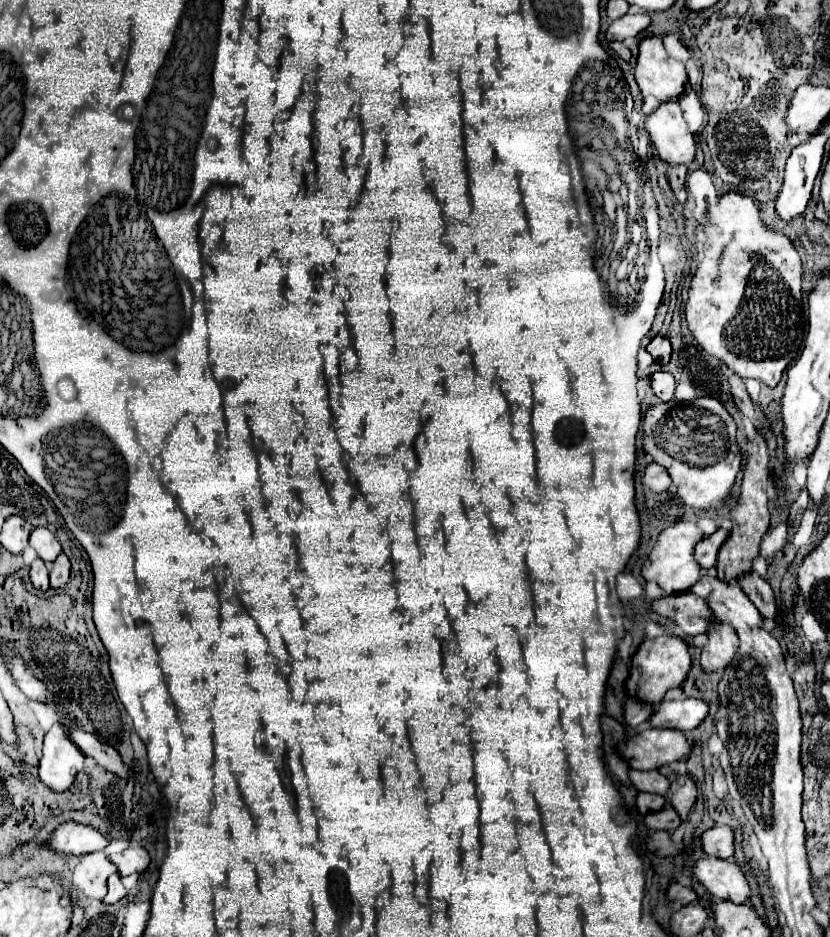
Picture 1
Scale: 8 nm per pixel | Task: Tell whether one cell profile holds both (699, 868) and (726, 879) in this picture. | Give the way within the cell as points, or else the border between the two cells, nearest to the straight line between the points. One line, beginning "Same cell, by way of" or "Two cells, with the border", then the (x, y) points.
Same cell, by way of (713, 876)

